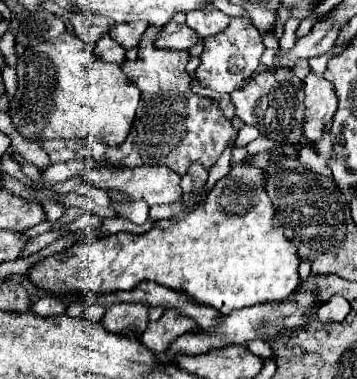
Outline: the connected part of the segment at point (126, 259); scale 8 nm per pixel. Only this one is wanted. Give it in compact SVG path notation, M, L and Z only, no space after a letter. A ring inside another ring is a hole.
M310 73L302 79L302 85L306 109L302 139L298 143L284 143L276 153L264 151L230 167L230 173L214 185L208 199L172 219L156 221L144 235L122 231L102 241L74 245L42 259L26 271L28 281L56 295L85 295L90 291L108 294L118 289L134 289L134 285L142 281L154 281L170 289L182 289L220 313L288 297L300 285L300 257L284 235L276 209L268 199L266 165L282 153L284 157L300 157L300 163L308 171L330 177L326 157L330 155L332 141L326 127L338 105L336 93L326 79ZM304 145L310 145L310 149L302 149Z

